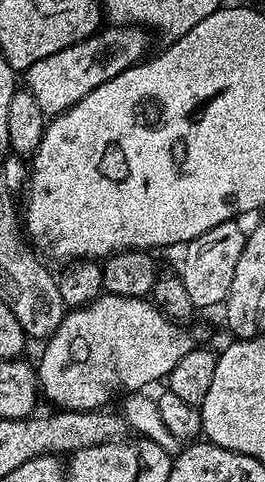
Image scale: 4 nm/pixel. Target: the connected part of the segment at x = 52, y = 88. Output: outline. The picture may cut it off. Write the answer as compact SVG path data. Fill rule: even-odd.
M139 25L105 26L81 43L70 45L58 53L50 53L50 57L42 57L42 61L34 61L34 65L23 72L23 86L32 94L34 101L38 101L45 116L60 115L82 101L86 93L98 89L98 85L141 62L149 54L148 35L149 32Z

